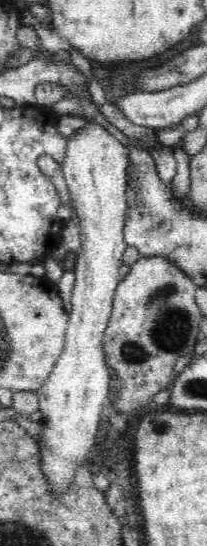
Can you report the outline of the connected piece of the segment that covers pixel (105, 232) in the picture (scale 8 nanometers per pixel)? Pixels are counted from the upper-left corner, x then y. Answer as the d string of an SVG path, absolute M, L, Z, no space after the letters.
M98 123L82 127L78 134L68 138L66 154L62 160L63 175L74 202L75 211L80 218L81 250L75 264L75 285L71 295L71 311L68 314L66 346L52 374L46 379L44 386L35 394L38 396L38 410L42 413L39 422L42 425L42 435L39 440L40 470L47 480L49 490L53 494L62 494L68 486L75 482L76 470L84 467L90 452L94 448L95 436L99 430L102 409L108 400L110 372L106 365L106 354L103 348L104 333L110 320L115 292L123 270L120 260L126 250L124 224L126 218L126 172L129 164L129 149L124 147L116 137L110 135Z

